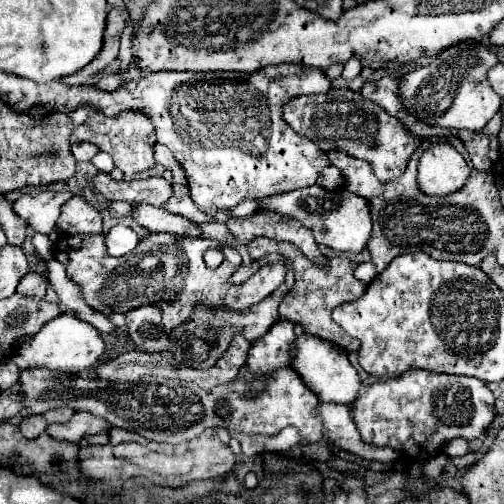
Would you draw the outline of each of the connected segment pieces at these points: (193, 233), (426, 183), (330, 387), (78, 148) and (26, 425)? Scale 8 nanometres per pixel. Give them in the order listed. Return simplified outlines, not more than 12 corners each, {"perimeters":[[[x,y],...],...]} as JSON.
{"perimeters":[[[138,205],[130,217],[148,233],[198,237],[200,227],[162,207]],[[446,141],[430,145],[418,165],[420,189],[450,195],[470,175]],[[302,335],[292,369],[324,403],[352,405],[360,375],[330,341]],[[76,143],[76,161],[90,161],[100,149],[92,143]],[[42,415],[24,417],[19,429],[32,439],[44,433],[48,423]]]}

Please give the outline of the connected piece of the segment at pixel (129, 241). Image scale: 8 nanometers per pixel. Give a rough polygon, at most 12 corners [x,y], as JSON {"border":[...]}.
{"border":[[126,225],[106,233],[112,257],[128,255],[140,243],[134,229]]}

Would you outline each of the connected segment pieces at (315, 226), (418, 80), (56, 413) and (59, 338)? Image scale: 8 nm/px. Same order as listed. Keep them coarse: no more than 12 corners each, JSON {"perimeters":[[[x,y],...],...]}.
{"perimeters":[[[318,185],[258,201],[298,219],[318,245],[360,253],[370,237],[362,197]],[[464,41],[404,75],[408,113],[482,129],[502,99],[490,45]],[[54,409],[44,413],[48,423],[66,423],[72,409]],[[72,313],[12,355],[20,369],[80,375],[104,355],[96,327]]]}

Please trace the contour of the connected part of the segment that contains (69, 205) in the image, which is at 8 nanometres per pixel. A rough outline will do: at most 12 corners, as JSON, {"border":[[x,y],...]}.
{"border":[[82,197],[62,205],[56,229],[98,235],[102,217]]}

